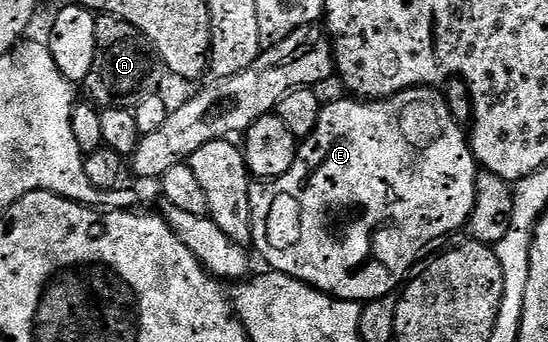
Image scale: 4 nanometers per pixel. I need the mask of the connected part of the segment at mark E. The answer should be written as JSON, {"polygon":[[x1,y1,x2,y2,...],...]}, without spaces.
{"polygon":[[432,87,404,89,394,94,393,97,385,97,382,101,345,99,321,108,318,127,314,127,312,134,299,142,296,151,298,164,294,170,294,176,285,180,283,184,272,179,265,180,257,184,252,191,252,224,257,230,268,228,264,237,255,238,254,249,257,249,272,264,269,266,275,272,305,281,312,288,319,289,320,292,330,297,338,297,341,301,367,303,388,294,395,294,401,288,405,278,409,276,408,268,419,259,420,252,427,245,434,244,439,237,444,237,447,233,454,232,455,229,463,230,467,226,468,216,472,214,476,198,476,174,478,172,476,157,472,153,465,130,464,133,460,130,460,125,452,118,447,103,436,93,439,92]]}

